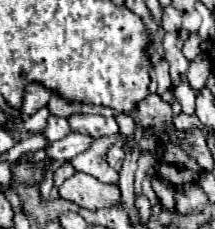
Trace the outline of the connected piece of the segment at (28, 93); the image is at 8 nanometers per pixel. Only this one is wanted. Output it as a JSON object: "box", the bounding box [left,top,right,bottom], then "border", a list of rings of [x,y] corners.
{"box":[20,82,52,116],"border":[[[36,82],[24,86],[24,102],[22,102],[20,112],[26,114],[26,116],[38,112],[42,106],[48,104],[50,94],[52,94],[52,92],[50,92],[48,88],[44,88],[42,84],[36,84]]]}

